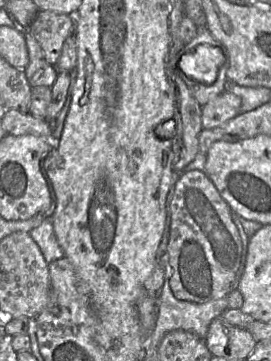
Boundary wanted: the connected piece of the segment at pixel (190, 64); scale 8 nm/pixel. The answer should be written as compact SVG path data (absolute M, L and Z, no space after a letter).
M201 44L191 55L180 57L179 69L193 80L210 85L216 81L224 63L225 56L219 47Z

